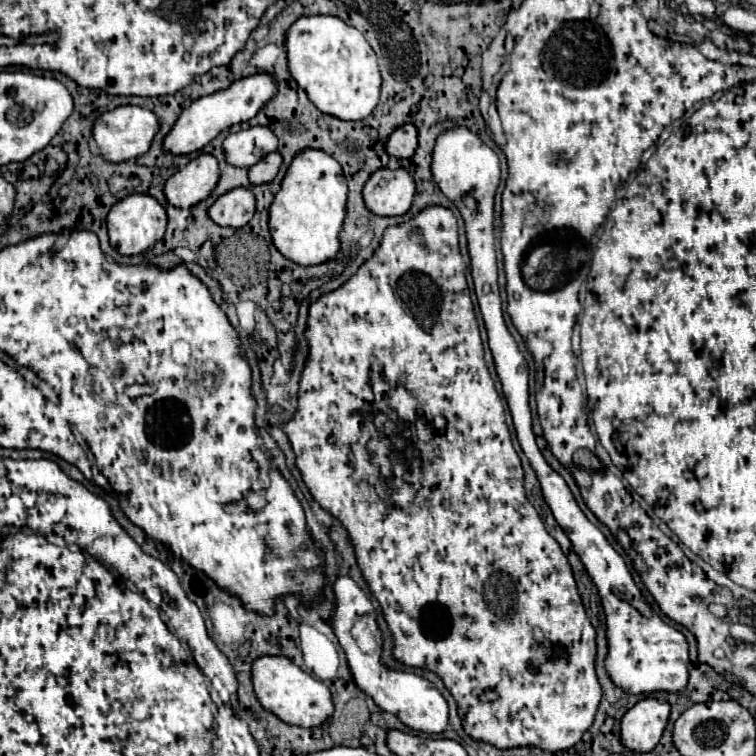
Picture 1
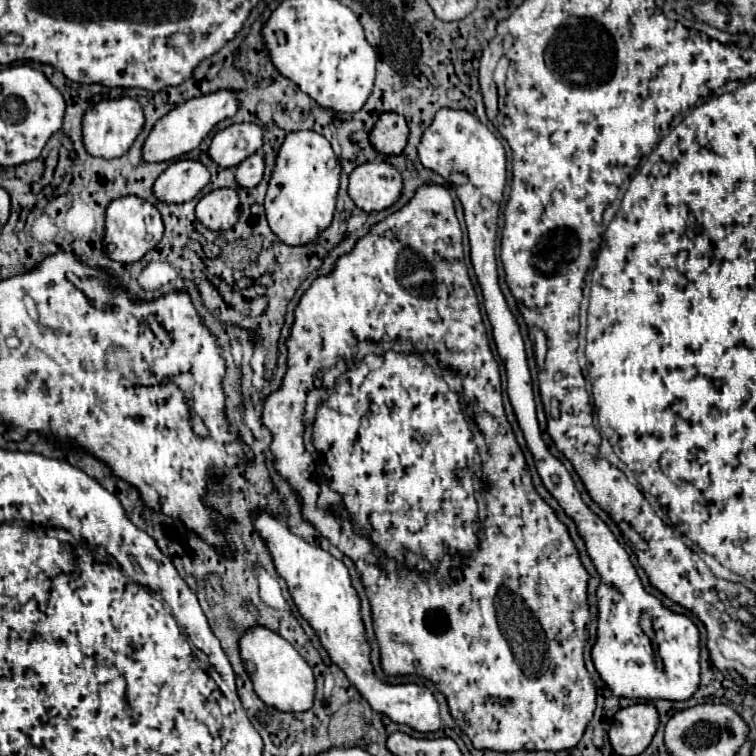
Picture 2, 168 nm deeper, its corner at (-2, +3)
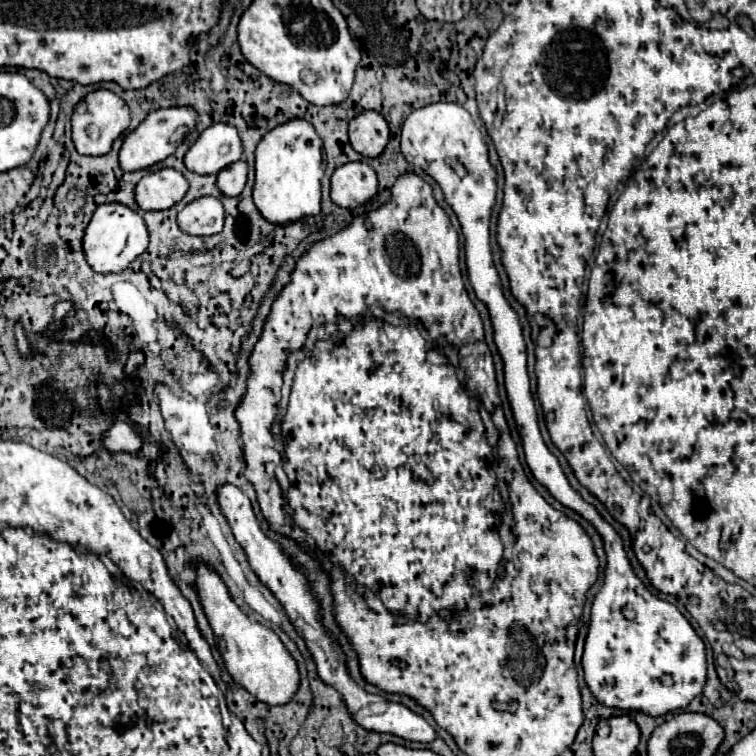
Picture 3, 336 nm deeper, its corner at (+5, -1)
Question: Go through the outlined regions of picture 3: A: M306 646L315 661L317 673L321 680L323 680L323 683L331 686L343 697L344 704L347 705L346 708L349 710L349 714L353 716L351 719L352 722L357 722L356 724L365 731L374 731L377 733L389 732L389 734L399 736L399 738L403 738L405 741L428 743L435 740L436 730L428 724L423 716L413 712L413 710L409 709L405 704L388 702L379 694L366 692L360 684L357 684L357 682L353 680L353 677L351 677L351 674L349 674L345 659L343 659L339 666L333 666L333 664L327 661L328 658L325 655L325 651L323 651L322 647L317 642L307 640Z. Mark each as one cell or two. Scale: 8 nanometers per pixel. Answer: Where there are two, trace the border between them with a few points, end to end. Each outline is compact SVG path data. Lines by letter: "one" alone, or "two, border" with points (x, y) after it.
A: one

